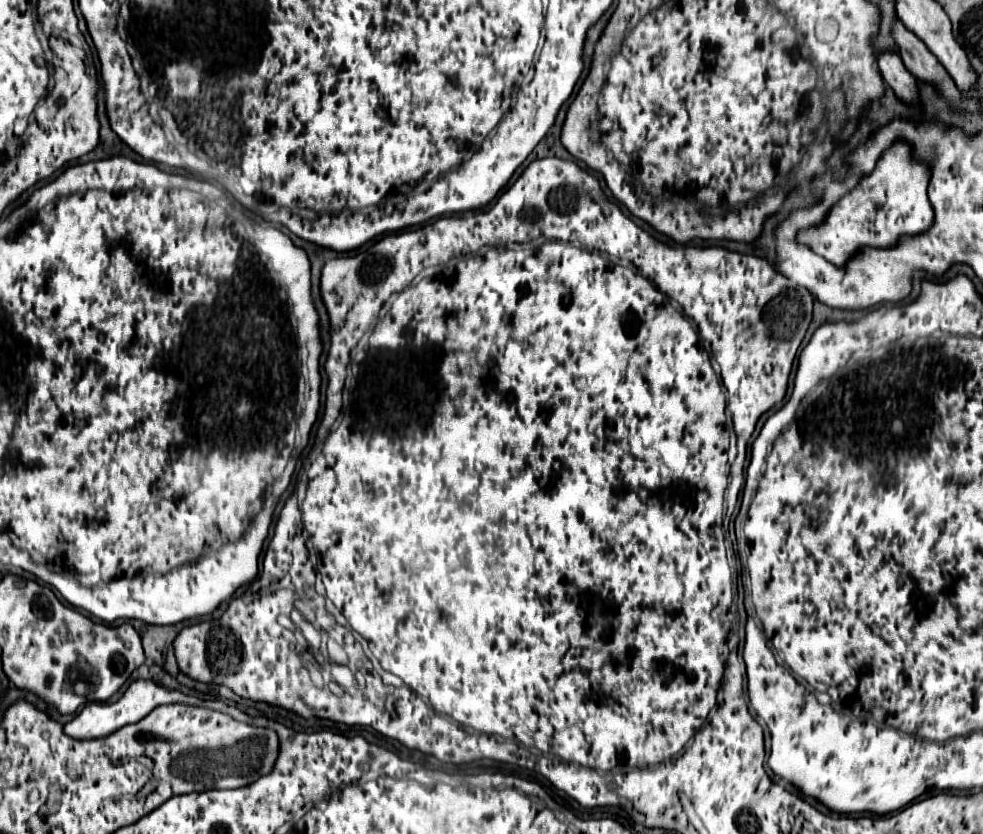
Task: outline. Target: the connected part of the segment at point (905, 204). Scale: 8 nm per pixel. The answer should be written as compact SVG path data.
M898 139L882 151L874 171L864 175L852 193L834 203L822 223L800 229L796 241L832 265L844 267L864 247L892 249L902 237L922 235L934 225L934 209L926 195L930 175L932 165L916 157L914 147L906 139Z

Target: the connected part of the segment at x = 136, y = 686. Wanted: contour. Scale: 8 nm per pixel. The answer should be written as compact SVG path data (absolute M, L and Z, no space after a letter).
M136 679L136 681L130 683L126 693L116 703L110 703L108 707L106 707L106 703L88 703L70 723L64 725L64 733L70 735L72 739L98 739L102 735L110 735L110 733L118 731L120 727L124 727L128 723L140 721L142 717L146 717L158 705L182 703L182 701L184 701L184 697L182 697L180 691L166 689L166 687L156 685L154 681L148 681L148 679Z

